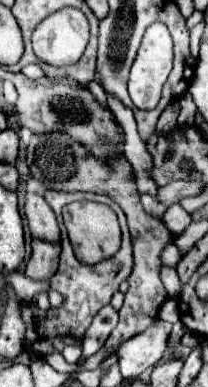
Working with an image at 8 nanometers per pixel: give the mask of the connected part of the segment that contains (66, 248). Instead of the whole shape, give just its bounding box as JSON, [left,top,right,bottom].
[24,190,132,356]

